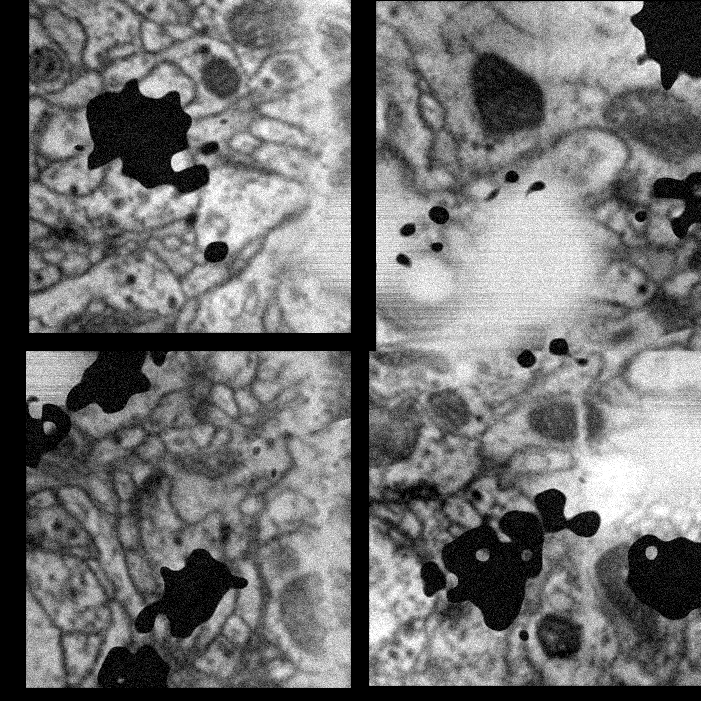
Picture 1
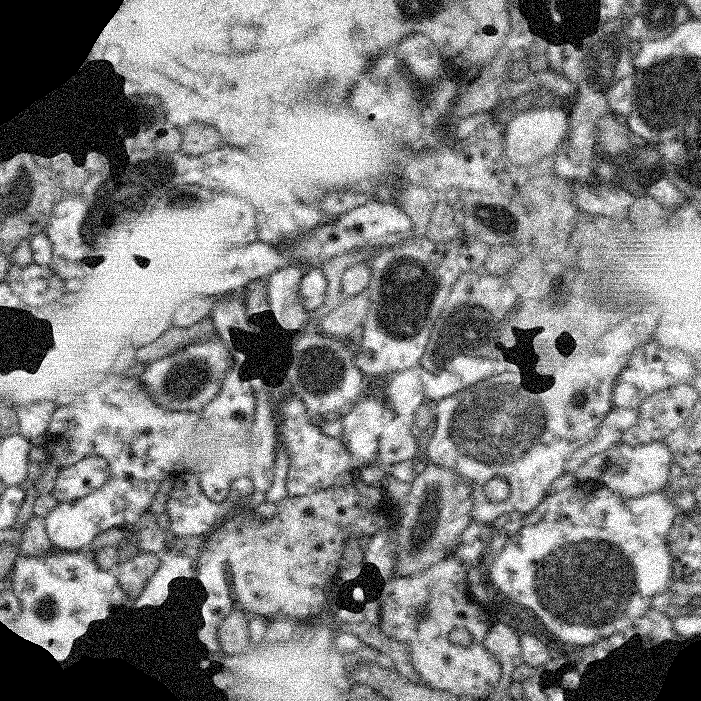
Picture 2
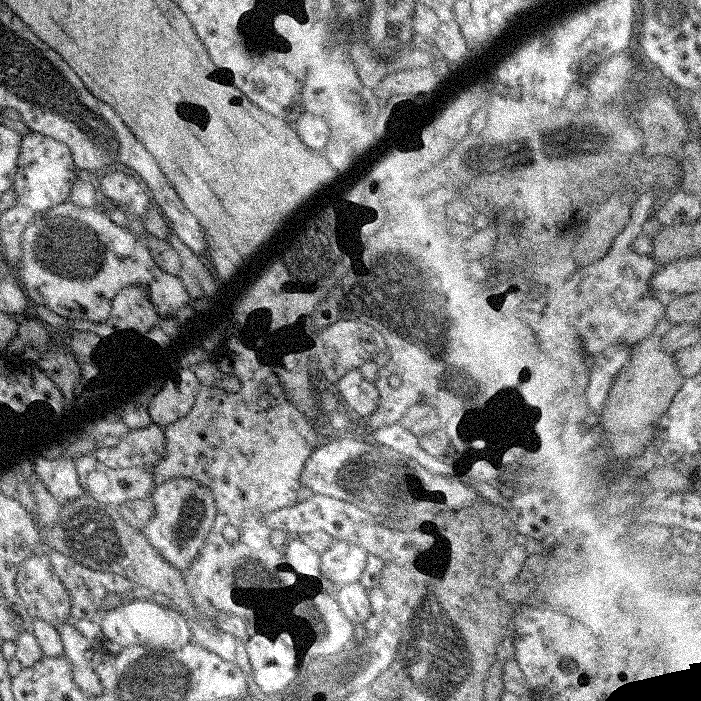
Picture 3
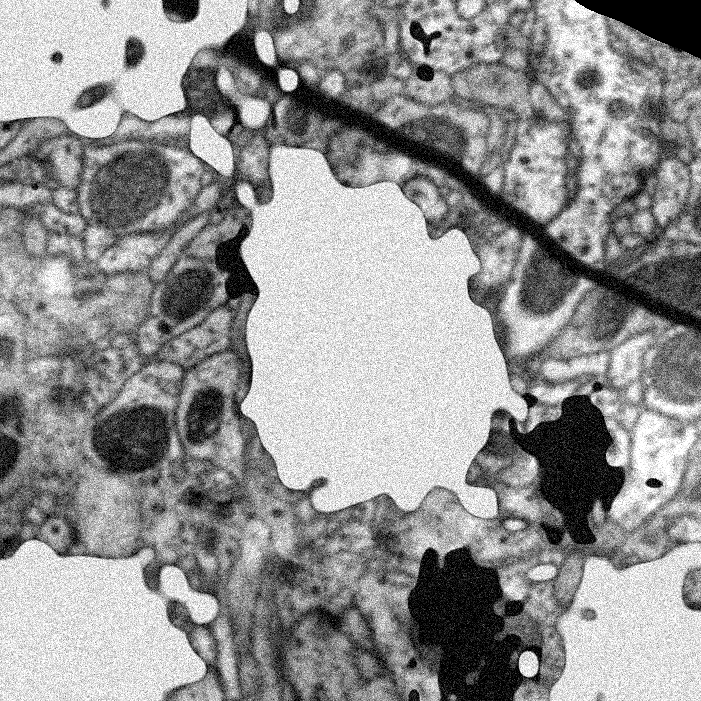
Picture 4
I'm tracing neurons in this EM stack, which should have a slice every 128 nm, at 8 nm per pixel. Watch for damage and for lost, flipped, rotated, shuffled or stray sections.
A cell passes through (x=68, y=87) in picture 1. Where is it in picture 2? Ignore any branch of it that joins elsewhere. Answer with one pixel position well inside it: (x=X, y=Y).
(x=34, y=419)

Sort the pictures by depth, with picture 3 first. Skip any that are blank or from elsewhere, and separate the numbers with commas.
3, 4, 2, 1

